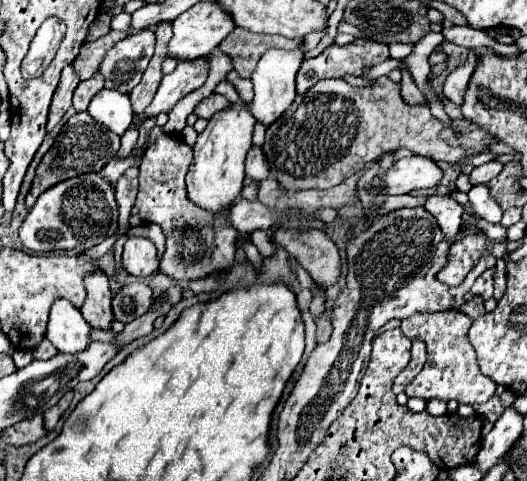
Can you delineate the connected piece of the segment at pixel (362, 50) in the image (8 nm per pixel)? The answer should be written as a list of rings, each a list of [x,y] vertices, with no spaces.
[[[355,38],[351,44],[331,44],[317,58],[309,58],[301,64],[297,74],[297,92],[307,92],[313,82],[323,78],[341,78],[343,74],[359,76],[365,66],[385,62],[389,58],[389,46]]]

